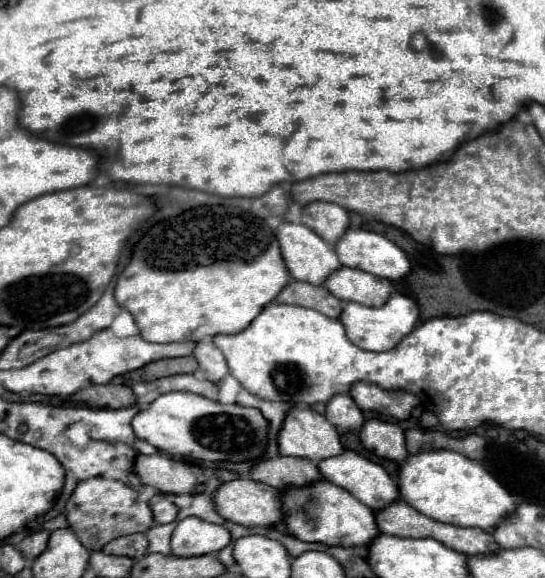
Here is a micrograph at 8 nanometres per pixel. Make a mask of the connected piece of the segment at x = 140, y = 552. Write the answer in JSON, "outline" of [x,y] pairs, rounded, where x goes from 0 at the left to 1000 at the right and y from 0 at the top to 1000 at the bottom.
{"outline":[[[233,924],[222,931],[211,931],[207,938],[196,938],[189,945],[193,958],[211,958],[211,962],[237,962],[244,969],[255,969],[270,958],[270,931],[266,924]]]}

